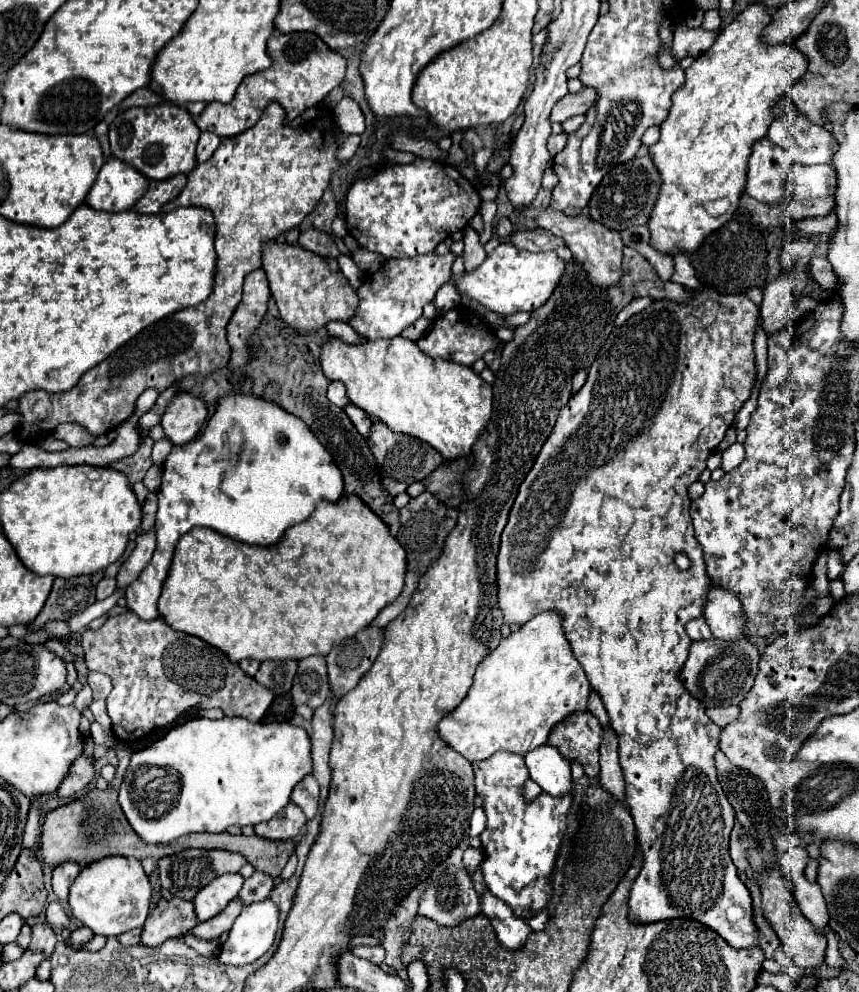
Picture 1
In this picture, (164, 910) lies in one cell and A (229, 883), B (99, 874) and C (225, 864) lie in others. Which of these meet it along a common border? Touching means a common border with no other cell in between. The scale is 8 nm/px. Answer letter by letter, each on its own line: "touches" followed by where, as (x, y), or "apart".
A: touches (195, 912)
B: touches (146, 918)
C: touches (183, 898)

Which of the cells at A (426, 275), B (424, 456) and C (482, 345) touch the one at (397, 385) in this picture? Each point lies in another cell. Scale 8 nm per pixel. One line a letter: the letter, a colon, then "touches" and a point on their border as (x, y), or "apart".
A: touches (385, 338)
B: touches (415, 438)
C: touches (440, 358)

